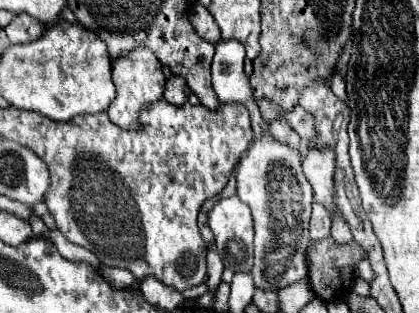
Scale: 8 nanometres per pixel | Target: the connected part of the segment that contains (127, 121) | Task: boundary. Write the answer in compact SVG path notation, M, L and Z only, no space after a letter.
M135 47L133 51L127 51L125 55L119 55L113 61L113 83L117 87L117 97L113 99L107 111L109 119L123 129L133 129L137 127L137 117L141 107L145 103L151 103L163 97L163 87L165 87L163 65L149 47Z

